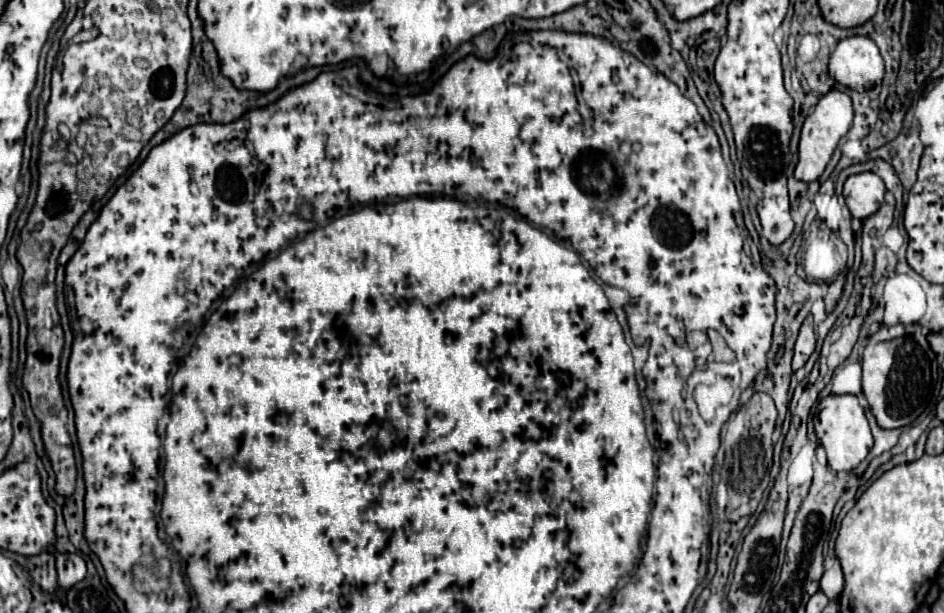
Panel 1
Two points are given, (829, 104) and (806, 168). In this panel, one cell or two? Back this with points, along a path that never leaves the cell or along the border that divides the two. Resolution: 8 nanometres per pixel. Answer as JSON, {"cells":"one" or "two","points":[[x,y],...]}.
{"cells":"one","points":[[816,134]]}

